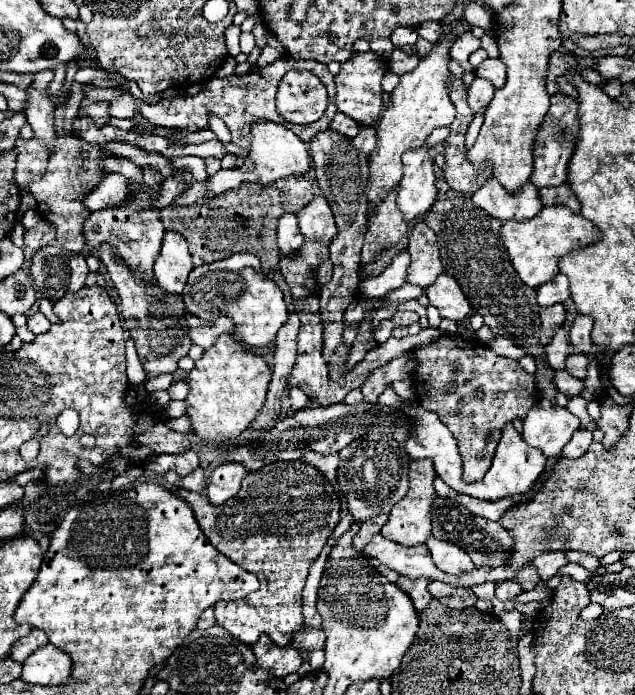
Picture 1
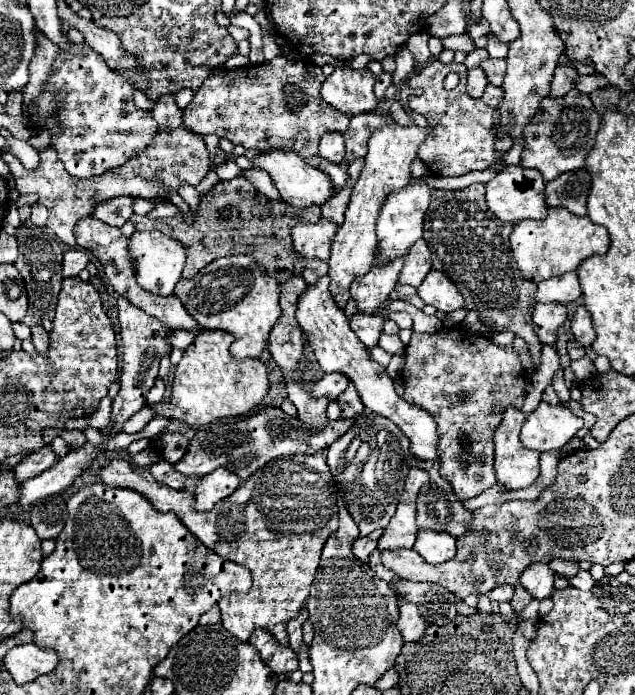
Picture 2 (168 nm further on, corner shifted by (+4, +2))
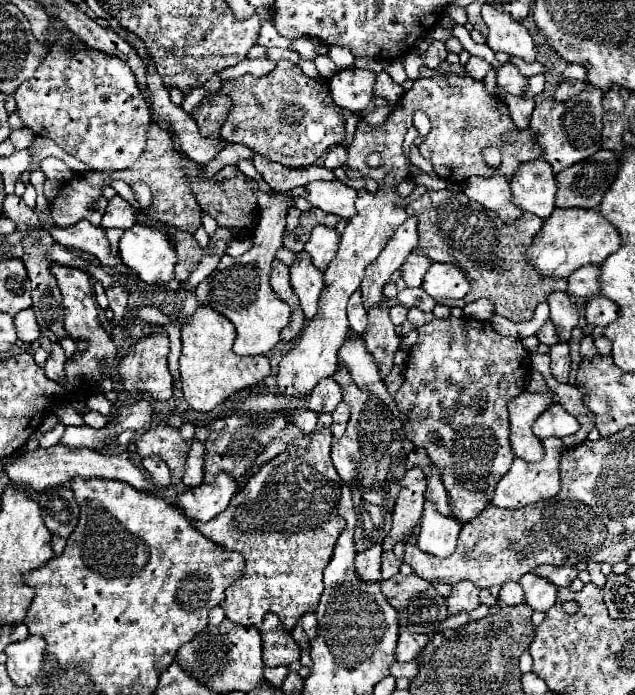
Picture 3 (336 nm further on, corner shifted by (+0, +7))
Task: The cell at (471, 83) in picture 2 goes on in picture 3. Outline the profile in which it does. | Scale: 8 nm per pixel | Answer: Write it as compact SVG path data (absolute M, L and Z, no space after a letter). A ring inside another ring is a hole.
M471 57L469 63L465 65L465 69L467 69L467 73L469 73L475 81L483 81L485 75L487 75L487 71L491 69L491 65L489 65L485 59L481 59L481 57Z

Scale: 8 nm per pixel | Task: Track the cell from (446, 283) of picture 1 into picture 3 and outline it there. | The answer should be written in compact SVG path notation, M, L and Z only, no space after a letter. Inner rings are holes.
M431 263L423 279L423 289L435 299L463 299L469 293L469 281L465 275L449 263Z

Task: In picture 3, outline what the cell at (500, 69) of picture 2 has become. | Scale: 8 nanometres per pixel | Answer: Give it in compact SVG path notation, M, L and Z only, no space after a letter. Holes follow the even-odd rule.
M503 63L503 65L497 67L495 71L497 71L497 85L499 85L503 91L507 91L507 93L511 93L511 95L521 95L521 93L523 93L523 89L525 89L525 85L527 85L527 79L519 73L517 65L513 65L513 63Z

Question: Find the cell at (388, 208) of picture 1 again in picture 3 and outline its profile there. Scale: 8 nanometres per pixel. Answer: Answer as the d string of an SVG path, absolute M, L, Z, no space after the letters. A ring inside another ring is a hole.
M383 297L377 307L369 309L369 327L365 331L365 345L373 353L381 377L387 377L387 373L393 367L393 355L399 349L399 337L395 335L395 325L389 317L389 299Z

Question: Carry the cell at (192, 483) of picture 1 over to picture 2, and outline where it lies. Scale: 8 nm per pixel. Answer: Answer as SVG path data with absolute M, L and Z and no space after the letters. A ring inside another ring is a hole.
M161 460L161 462L155 462L149 466L149 472L153 474L153 478L159 482L159 484L165 484L165 486L171 486L173 490L181 490L183 484L185 484L185 476L181 472L177 472L169 462Z

